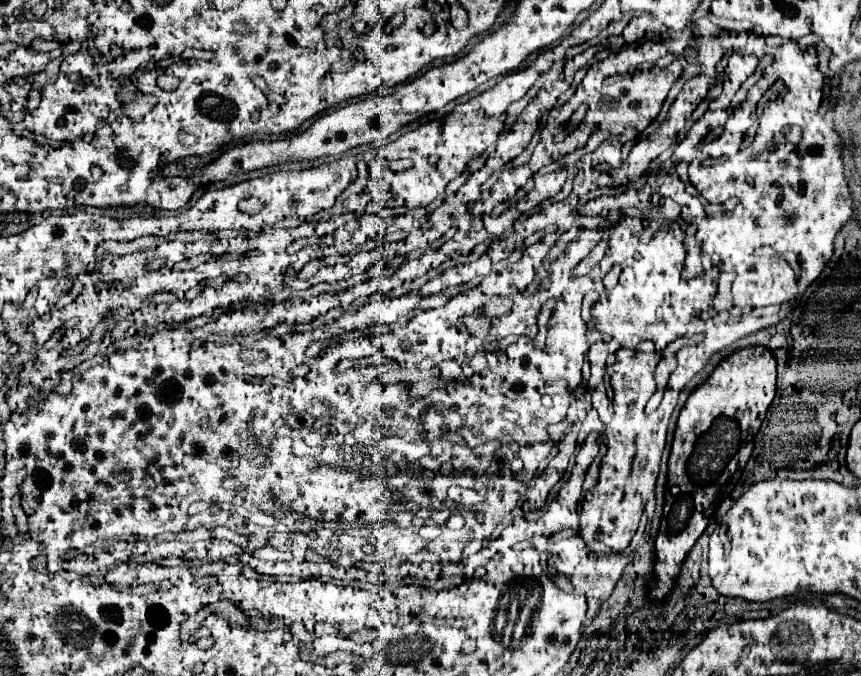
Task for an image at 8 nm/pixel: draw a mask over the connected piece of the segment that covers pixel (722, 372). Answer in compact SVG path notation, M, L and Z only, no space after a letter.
M747 347L747 349L741 349L733 355L729 355L711 373L711 377L689 395L689 399L679 415L679 421L677 421L675 439L673 439L671 457L669 457L669 475L671 475L671 471L677 475L679 475L679 471L685 471L685 465L687 465L699 437L703 437L715 425L717 419L733 419L733 413L737 407L745 411L743 419L737 423L739 431L741 431L739 453L751 457L753 439L759 431L761 421L765 419L765 413L767 413L773 397L775 397L775 357L771 355L769 349Z

